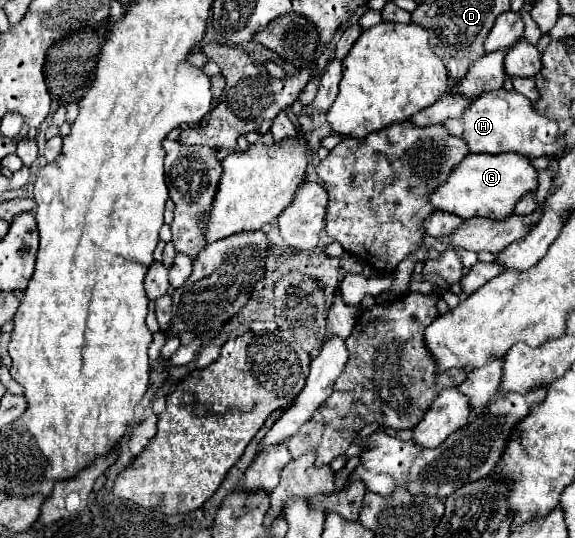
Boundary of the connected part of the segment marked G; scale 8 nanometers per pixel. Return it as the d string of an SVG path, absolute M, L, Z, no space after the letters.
M468 154L430 194L430 204L436 210L450 212L460 218L484 216L500 220L512 214L514 204L522 194L536 190L536 186L536 170L530 166L528 158L522 158L522 154Z

